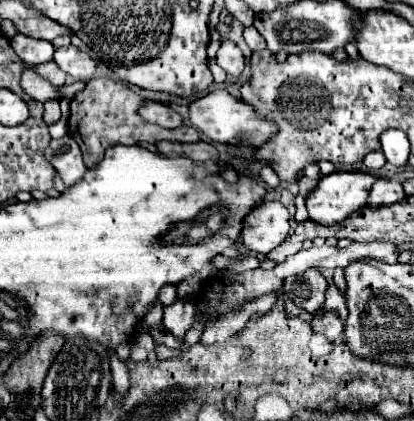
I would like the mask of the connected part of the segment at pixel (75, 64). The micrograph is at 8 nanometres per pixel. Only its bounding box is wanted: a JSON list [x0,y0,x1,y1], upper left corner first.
[53,44,95,82]

